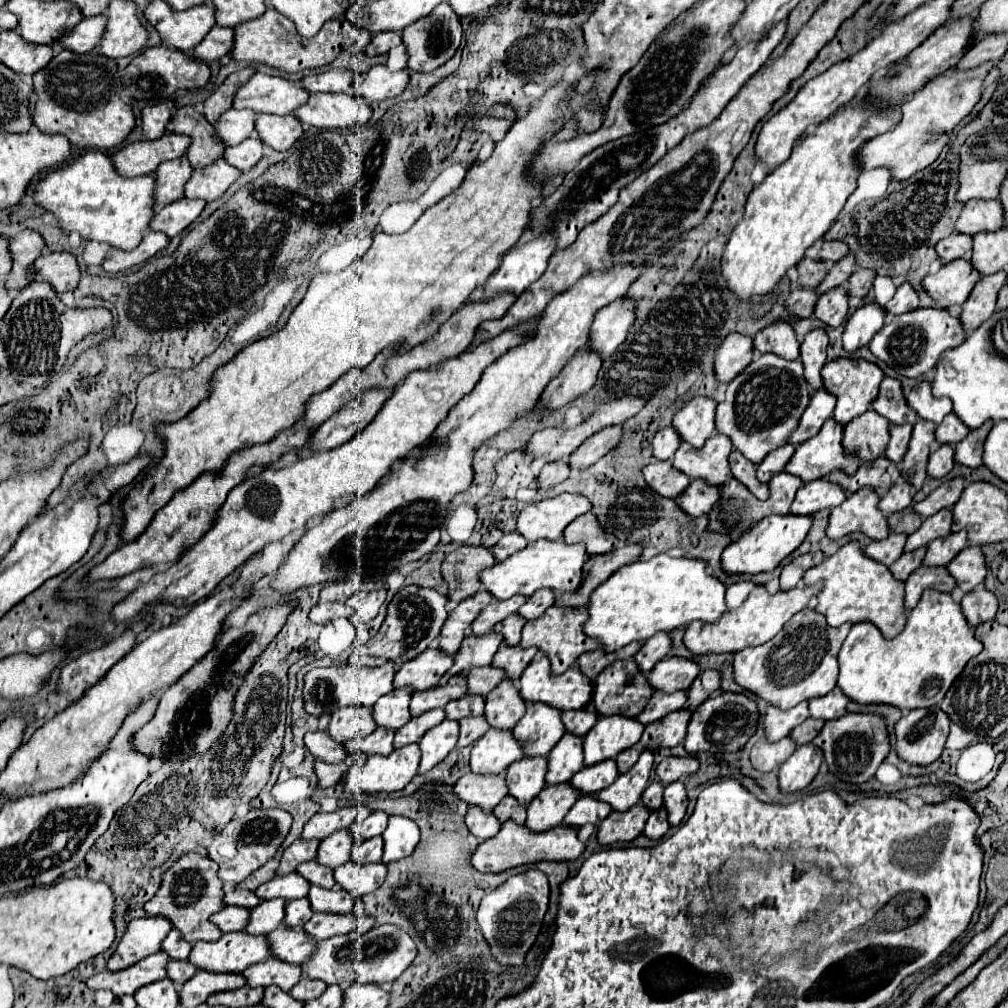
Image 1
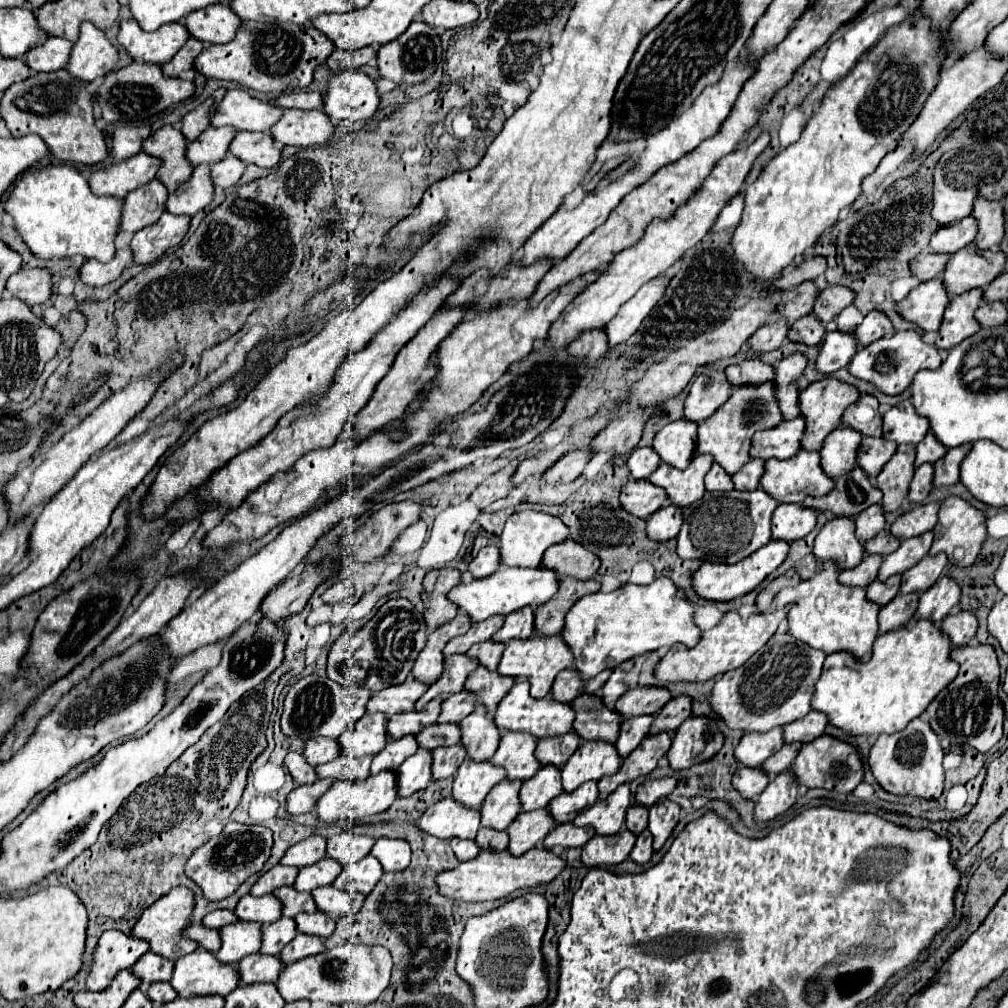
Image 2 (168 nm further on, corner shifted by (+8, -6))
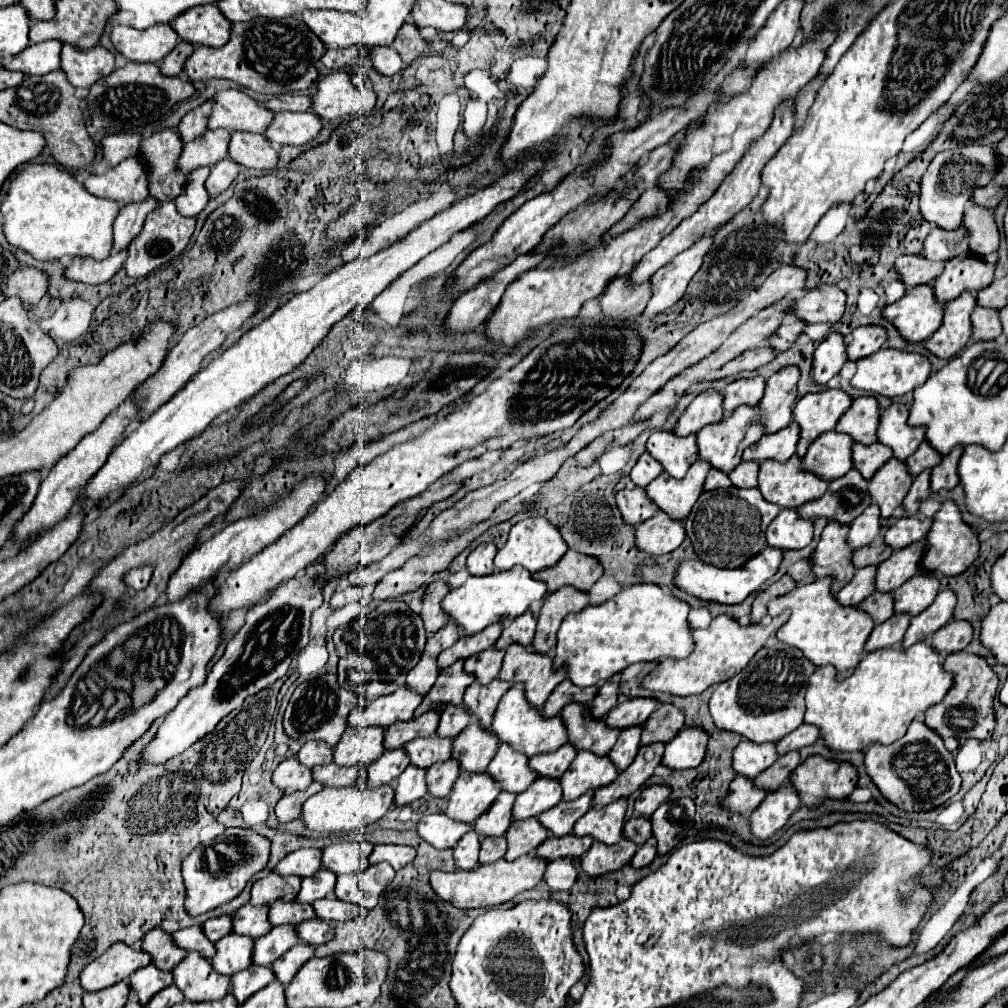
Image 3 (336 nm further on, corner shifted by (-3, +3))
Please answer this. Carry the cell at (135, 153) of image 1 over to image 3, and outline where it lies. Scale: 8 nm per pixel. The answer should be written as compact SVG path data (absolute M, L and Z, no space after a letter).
M133 156L105 174L91 174L83 186L95 196L111 198L119 204L145 200L149 196L149 170L141 156Z

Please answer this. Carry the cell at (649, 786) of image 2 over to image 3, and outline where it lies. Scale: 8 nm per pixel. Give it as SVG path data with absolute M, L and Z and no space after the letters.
M653 784L653 786L647 786L641 794L639 794L639 800L635 802L635 810L641 814L641 816L651 816L661 802L665 802L671 794L671 788L665 786L665 784Z

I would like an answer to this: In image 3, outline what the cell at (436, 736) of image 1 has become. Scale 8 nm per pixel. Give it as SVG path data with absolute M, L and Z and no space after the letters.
M407 766L405 772L397 778L395 784L395 804L411 804L427 794L427 768L417 768L417 766Z

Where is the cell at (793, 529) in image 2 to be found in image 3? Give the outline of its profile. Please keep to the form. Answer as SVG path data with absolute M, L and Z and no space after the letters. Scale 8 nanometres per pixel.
M783 508L767 528L767 544L781 550L805 548L813 538L813 520L803 520L795 508Z

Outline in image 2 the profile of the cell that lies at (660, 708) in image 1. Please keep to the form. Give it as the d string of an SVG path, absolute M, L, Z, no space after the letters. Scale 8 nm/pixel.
M648 715L646 717L632 717L632 719L622 721L620 737L614 743L622 759L628 757L640 745L640 741L648 735L648 729L650 729L652 721L654 721L654 715L650 715L650 717Z

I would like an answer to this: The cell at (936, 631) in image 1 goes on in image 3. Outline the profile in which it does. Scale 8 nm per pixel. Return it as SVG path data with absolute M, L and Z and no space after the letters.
M923 640L905 650L893 646L869 652L845 680L837 680L835 668L821 666L805 692L805 722L817 724L821 738L833 750L865 750L871 742L891 744L907 732L913 718L941 702L951 690L953 674L945 670L943 662L945 656Z

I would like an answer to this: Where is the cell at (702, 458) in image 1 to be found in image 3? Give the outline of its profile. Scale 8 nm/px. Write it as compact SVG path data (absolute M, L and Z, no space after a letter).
M697 458L691 464L685 478L677 480L667 472L663 472L645 490L661 510L669 512L669 516L685 518L691 512L697 498L701 496L709 470L711 470L711 464L707 464L707 460Z

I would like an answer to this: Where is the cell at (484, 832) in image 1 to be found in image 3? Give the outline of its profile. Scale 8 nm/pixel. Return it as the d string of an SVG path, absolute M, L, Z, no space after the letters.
M473 830L467 832L459 840L459 844L455 846L455 864L457 864L457 868L463 868L463 870L477 868L477 864L479 864L479 848L481 848L479 836Z

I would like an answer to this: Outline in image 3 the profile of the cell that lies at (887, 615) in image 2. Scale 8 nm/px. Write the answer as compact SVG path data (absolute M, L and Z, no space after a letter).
M893 614L885 622L877 624L867 640L867 652L899 644L909 628L909 620L911 620L909 614Z

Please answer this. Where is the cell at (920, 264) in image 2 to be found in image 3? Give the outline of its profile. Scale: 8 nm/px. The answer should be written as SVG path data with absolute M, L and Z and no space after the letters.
M903 254L897 258L895 268L907 286L917 286L935 282L935 278L943 272L943 262L931 262L921 254Z

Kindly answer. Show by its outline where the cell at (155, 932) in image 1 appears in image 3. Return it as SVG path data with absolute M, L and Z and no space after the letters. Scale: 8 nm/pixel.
M115 942L95 962L83 968L81 986L87 992L103 990L125 980L127 976L131 976L131 972L139 970L141 966L147 966L149 962L151 956L141 948L129 946L125 942Z

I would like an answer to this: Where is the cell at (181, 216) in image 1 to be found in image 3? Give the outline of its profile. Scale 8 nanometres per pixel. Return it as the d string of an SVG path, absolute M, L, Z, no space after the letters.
M163 202L155 212L151 212L151 216L147 216L143 230L139 232L139 236L129 244L129 258L125 262L125 270L129 276L133 278L143 278L149 272L161 268L163 264L169 264L173 258L177 258L189 244L191 236L195 230L195 218L183 216L177 212L175 202Z

